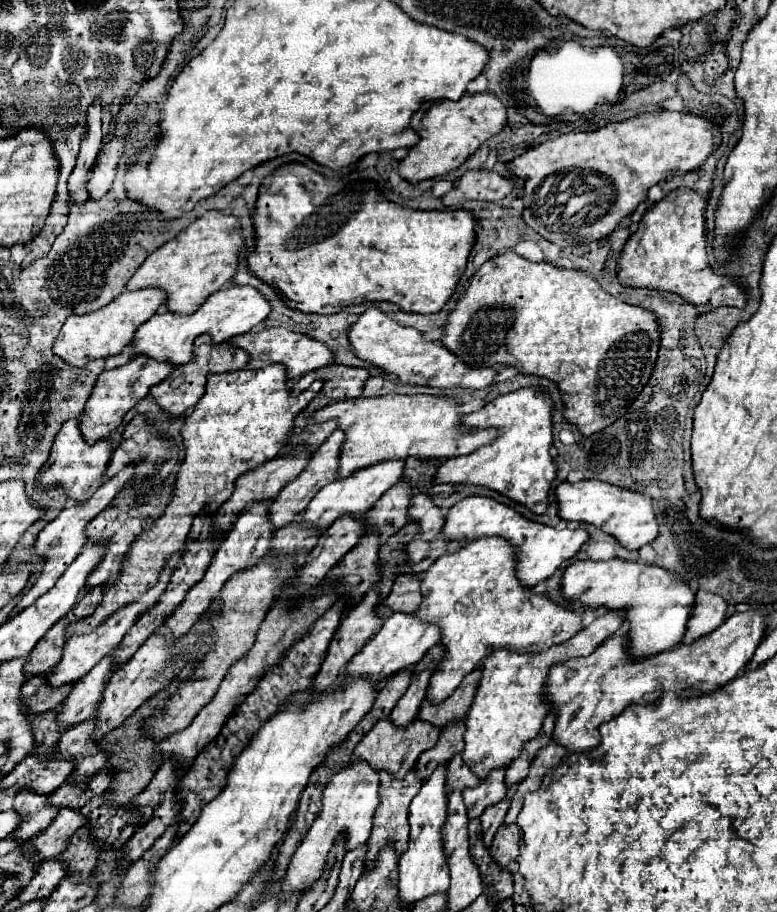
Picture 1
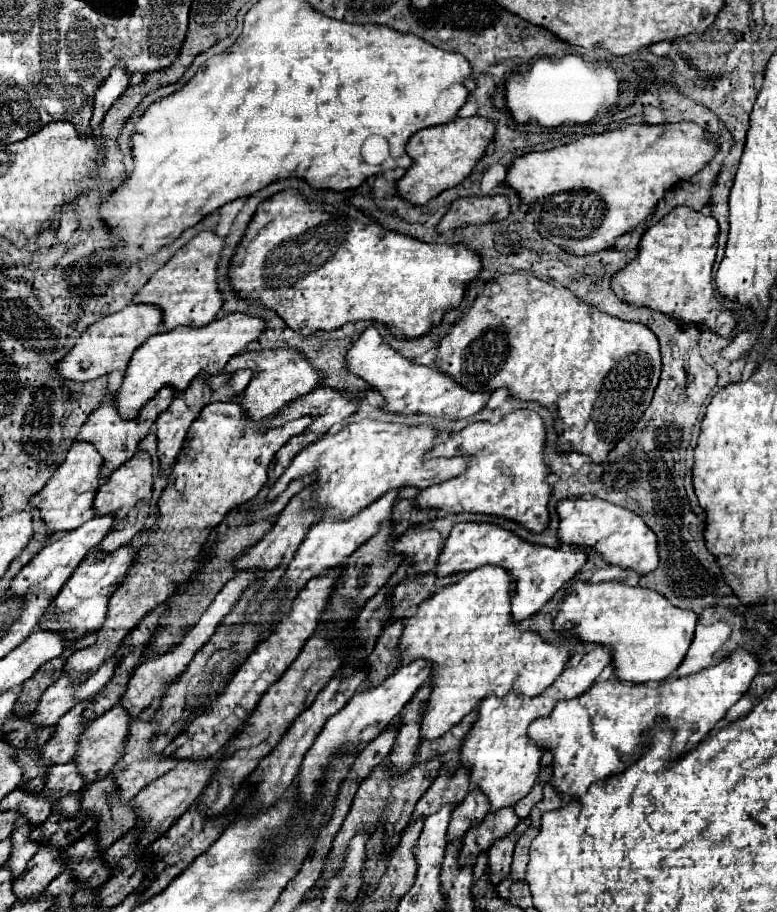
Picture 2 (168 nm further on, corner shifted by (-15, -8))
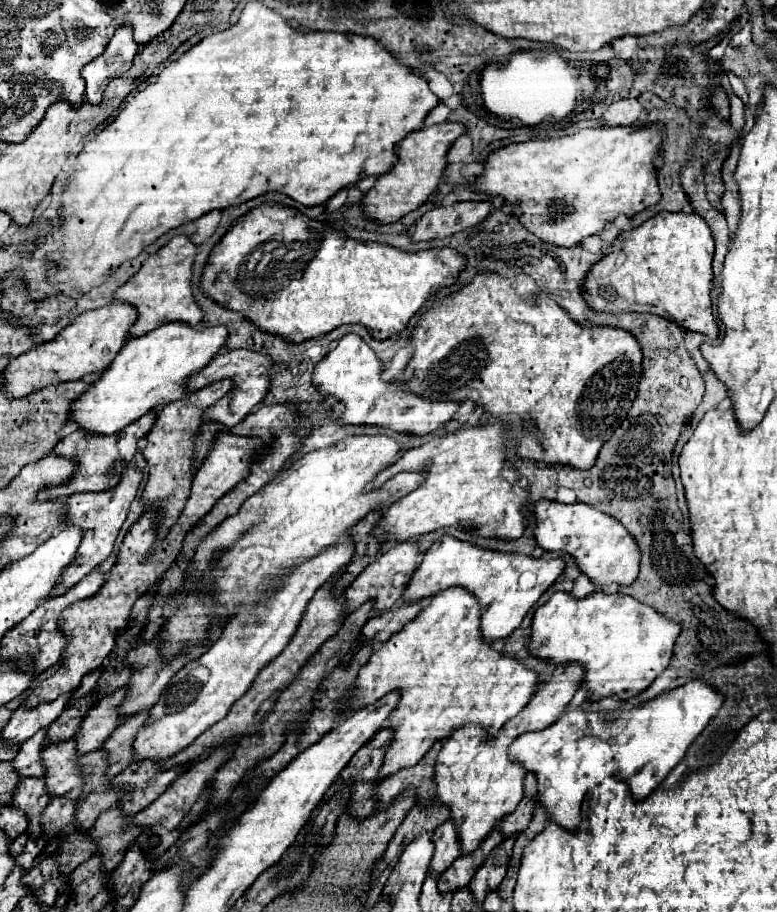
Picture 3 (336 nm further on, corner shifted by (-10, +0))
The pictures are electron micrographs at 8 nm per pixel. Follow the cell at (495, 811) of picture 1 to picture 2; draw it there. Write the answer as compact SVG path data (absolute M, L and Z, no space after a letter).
M530 817L522 819L504 839L498 839L490 851L488 851L488 857L490 857L490 881L494 885L498 885L508 873L510 873L510 865L512 865L512 851L514 851L514 845L516 845L516 839L530 827Z

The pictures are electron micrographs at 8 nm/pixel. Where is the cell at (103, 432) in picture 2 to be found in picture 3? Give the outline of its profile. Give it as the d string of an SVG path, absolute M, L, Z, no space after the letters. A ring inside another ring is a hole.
M155 411L143 415L133 425L129 425L109 437L85 435L81 431L75 431L69 437L65 437L63 441L59 441L59 455L69 457L77 465L75 477L71 477L71 481L67 481L67 485L59 485L59 489L47 489L47 493L39 493L39 501L43 501L43 497L69 497L73 493L113 489L119 483L119 477L123 475L125 465L133 459L133 455L137 451L137 443L151 431L153 423L155 423ZM117 439L119 439L119 445L117 445Z

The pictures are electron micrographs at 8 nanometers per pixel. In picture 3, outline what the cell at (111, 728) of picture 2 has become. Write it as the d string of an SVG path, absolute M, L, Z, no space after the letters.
M65 741L57 745L49 745L43 749L43 767L47 793L51 797L77 799L83 789L83 775L77 769L79 755L75 751L75 741Z

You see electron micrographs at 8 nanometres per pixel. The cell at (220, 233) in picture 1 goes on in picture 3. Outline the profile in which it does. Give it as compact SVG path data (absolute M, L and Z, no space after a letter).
M177 235L163 249L151 255L141 265L141 269L127 281L127 285L117 289L115 299L133 305L139 315L135 325L129 329L131 337L145 335L155 327L171 321L187 321L187 325L195 325L195 327L201 323L203 315L197 303L193 301L193 293L191 293L191 267L195 253L197 247L191 243L191 239Z

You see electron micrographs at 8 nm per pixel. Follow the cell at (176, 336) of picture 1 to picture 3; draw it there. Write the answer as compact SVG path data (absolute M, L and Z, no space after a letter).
M169 323L141 337L129 337L113 363L103 375L71 403L71 419L81 431L91 435L115 435L151 409L183 399L185 381L191 373L201 371L225 345L227 329L195 329L187 323Z

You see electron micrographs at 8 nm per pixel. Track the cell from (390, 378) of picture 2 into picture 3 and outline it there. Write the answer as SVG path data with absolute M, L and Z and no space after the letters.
M345 335L333 351L323 357L323 361L313 371L313 385L325 397L333 397L345 405L339 425L373 425L387 427L395 433L407 433L415 437L423 437L435 433L443 423L447 423L453 413L459 409L459 403L439 401L431 403L415 393L407 393L401 383L385 383L381 381L381 361L369 349L367 343L359 339L359 335Z

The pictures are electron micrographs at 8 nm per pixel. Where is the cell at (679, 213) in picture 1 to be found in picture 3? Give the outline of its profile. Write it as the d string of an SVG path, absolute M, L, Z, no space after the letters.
M657 213L651 219L647 219L643 225L621 231L619 241L615 239L609 253L603 255L601 261L597 261L583 283L583 293L587 305L595 311L603 313L653 313L659 317L671 319L675 325L679 325L685 331L697 331L711 339L717 339L719 327L713 317L711 307L711 291L713 291L713 237L709 225L705 225L705 219L695 213Z

